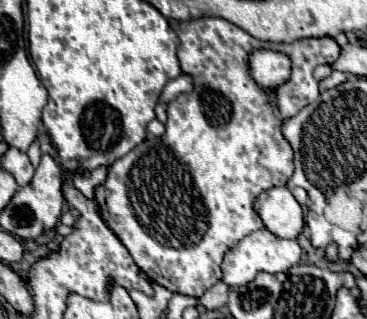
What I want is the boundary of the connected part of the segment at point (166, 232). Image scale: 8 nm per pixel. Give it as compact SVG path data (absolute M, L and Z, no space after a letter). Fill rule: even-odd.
M216 16L178 22L176 34L180 38L180 67L183 73L192 77L192 92L180 94L172 104L166 106L168 120L160 142L142 142L112 164L106 178L108 184L104 182L96 186L94 200L102 220L122 240L140 270L144 270L154 282L162 284L170 292L200 298L222 278L220 260L224 252L228 252L228 248L232 248L232 244L236 244L248 232L264 228L262 218L254 210L254 200L268 188L286 186L294 172L292 146L280 134L278 122L294 116L318 98L319 84L314 82L312 70L318 64L336 62L340 56L340 46L328 36L302 38L290 44L262 42L252 38L236 24ZM256 48L280 50L292 60L292 76L276 90L274 100L262 92L248 74L248 54ZM188 174L192 176L206 210L192 210L192 184L188 184Z

